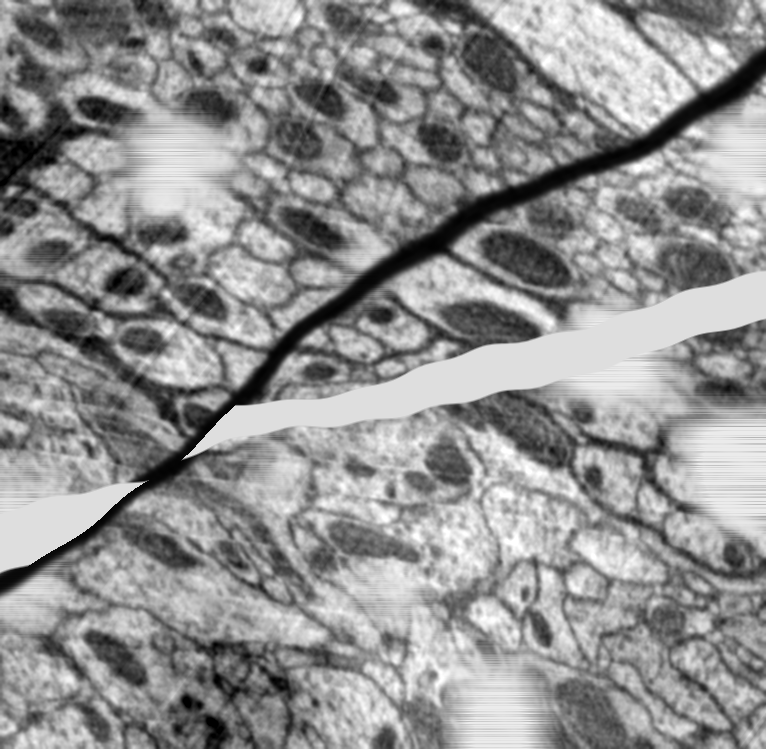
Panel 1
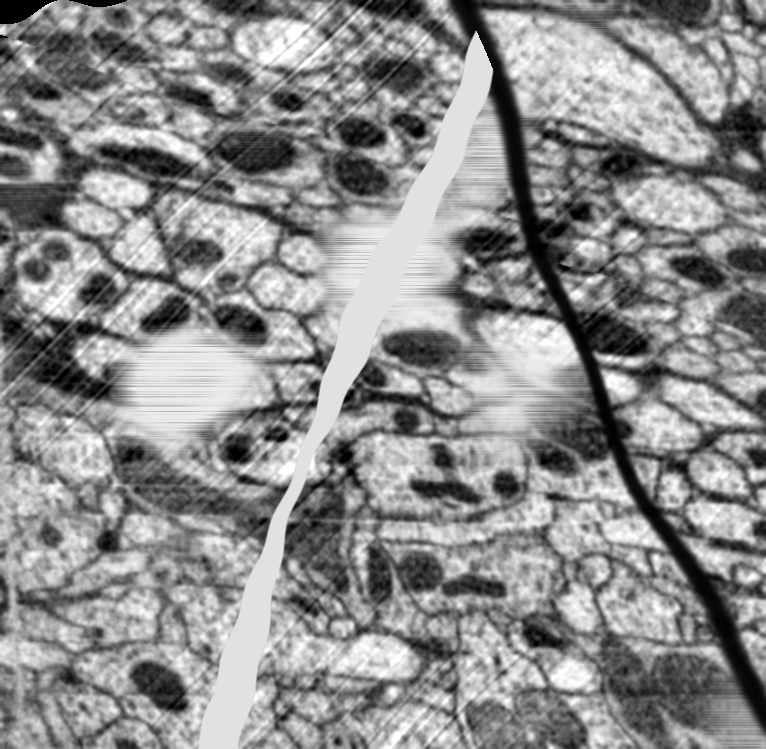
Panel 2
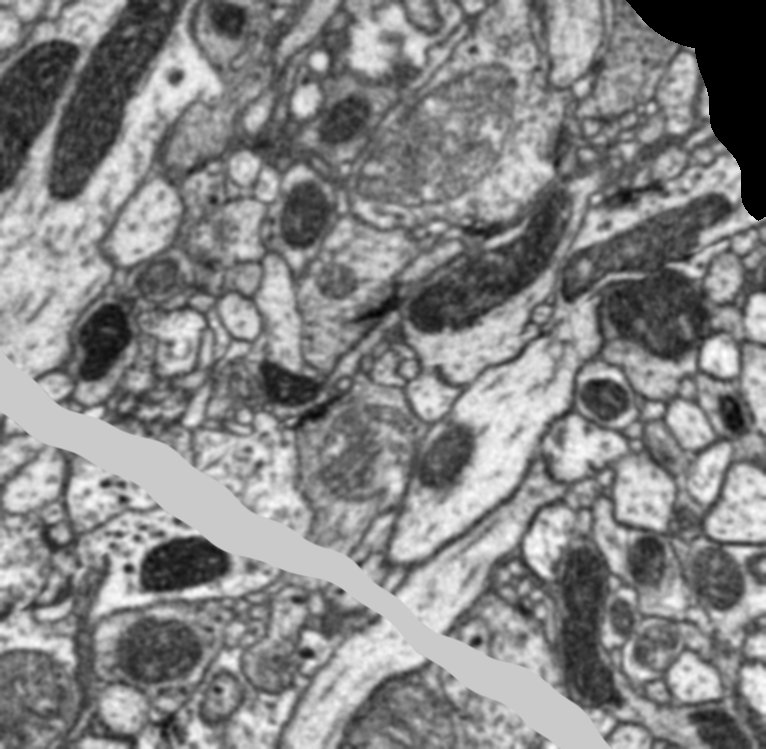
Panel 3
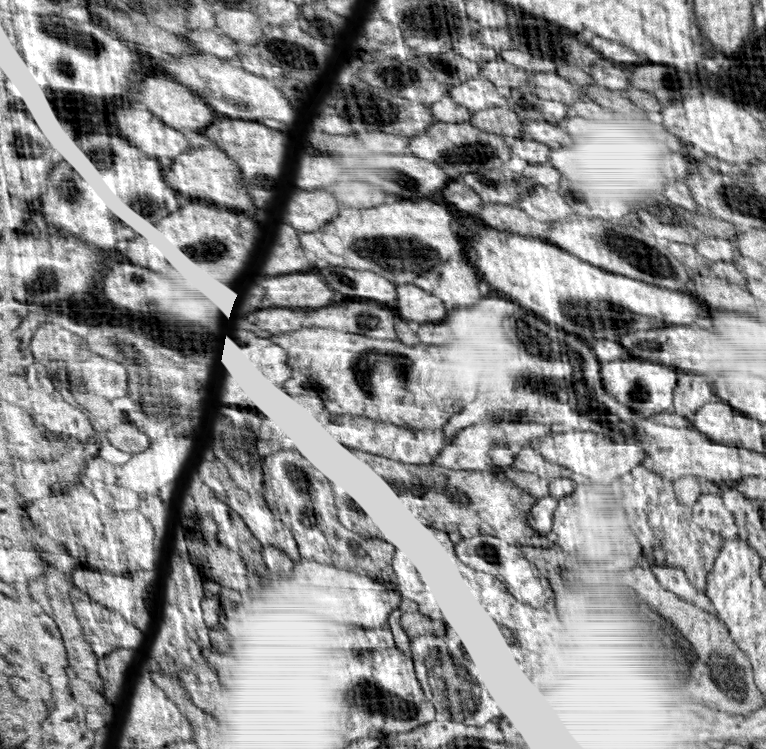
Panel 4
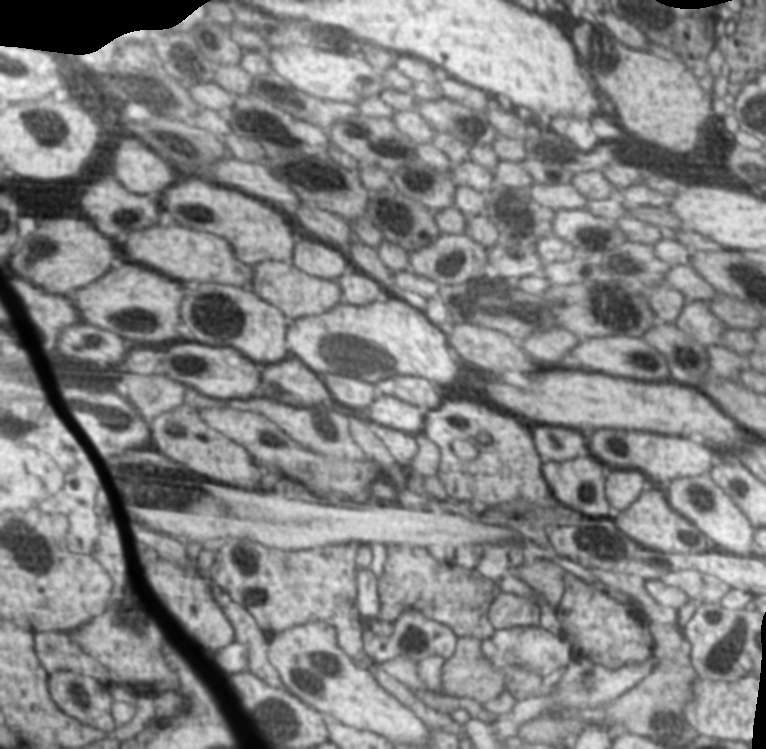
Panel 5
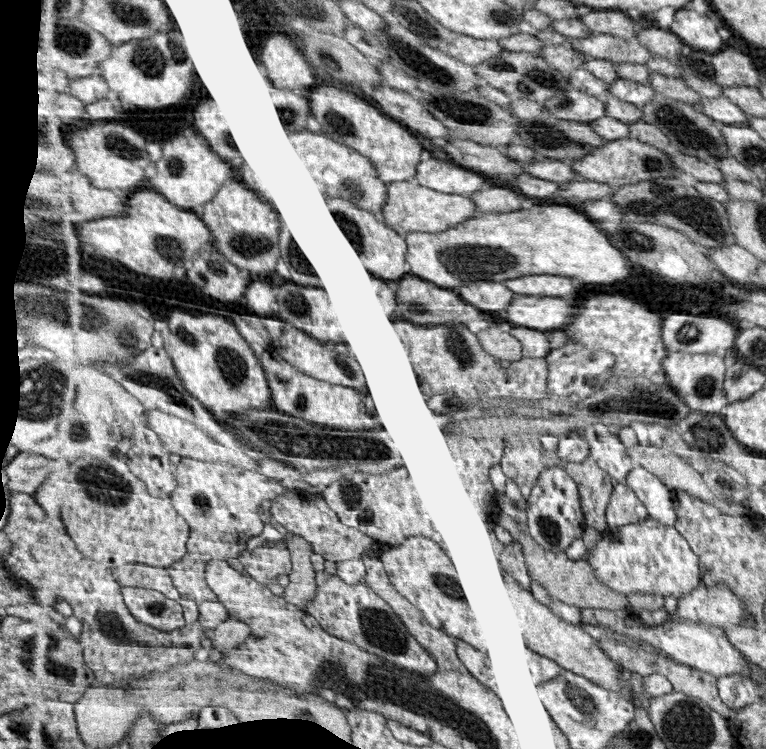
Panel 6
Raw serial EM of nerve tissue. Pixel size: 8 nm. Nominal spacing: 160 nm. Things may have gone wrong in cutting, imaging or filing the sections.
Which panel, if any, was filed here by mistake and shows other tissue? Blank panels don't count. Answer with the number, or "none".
3

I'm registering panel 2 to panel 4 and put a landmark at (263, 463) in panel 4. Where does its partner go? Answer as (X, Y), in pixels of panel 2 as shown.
(339, 548)

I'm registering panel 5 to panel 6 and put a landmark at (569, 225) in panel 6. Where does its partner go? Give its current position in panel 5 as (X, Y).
(429, 327)

